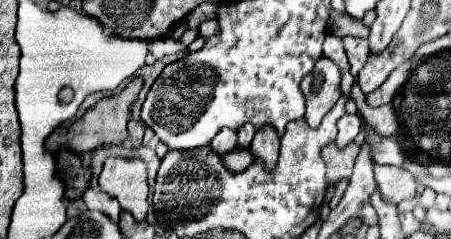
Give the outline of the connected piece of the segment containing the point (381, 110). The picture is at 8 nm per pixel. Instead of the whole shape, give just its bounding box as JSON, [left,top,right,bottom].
[352,79,400,135]

